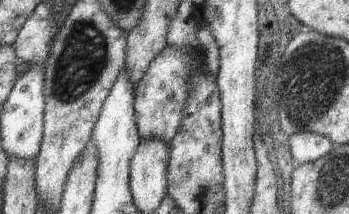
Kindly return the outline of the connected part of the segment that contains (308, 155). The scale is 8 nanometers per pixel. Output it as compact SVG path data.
M308 131L287 135L287 145L292 158L299 164L312 162L333 149L333 142L329 138Z

